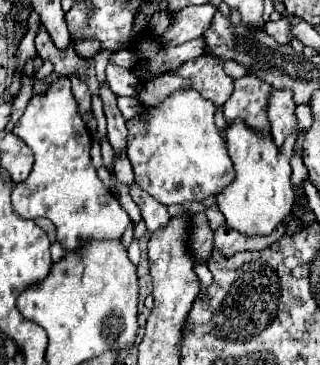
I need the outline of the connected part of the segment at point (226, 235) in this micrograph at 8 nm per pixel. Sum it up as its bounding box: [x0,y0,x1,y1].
[214,224,284,256]

